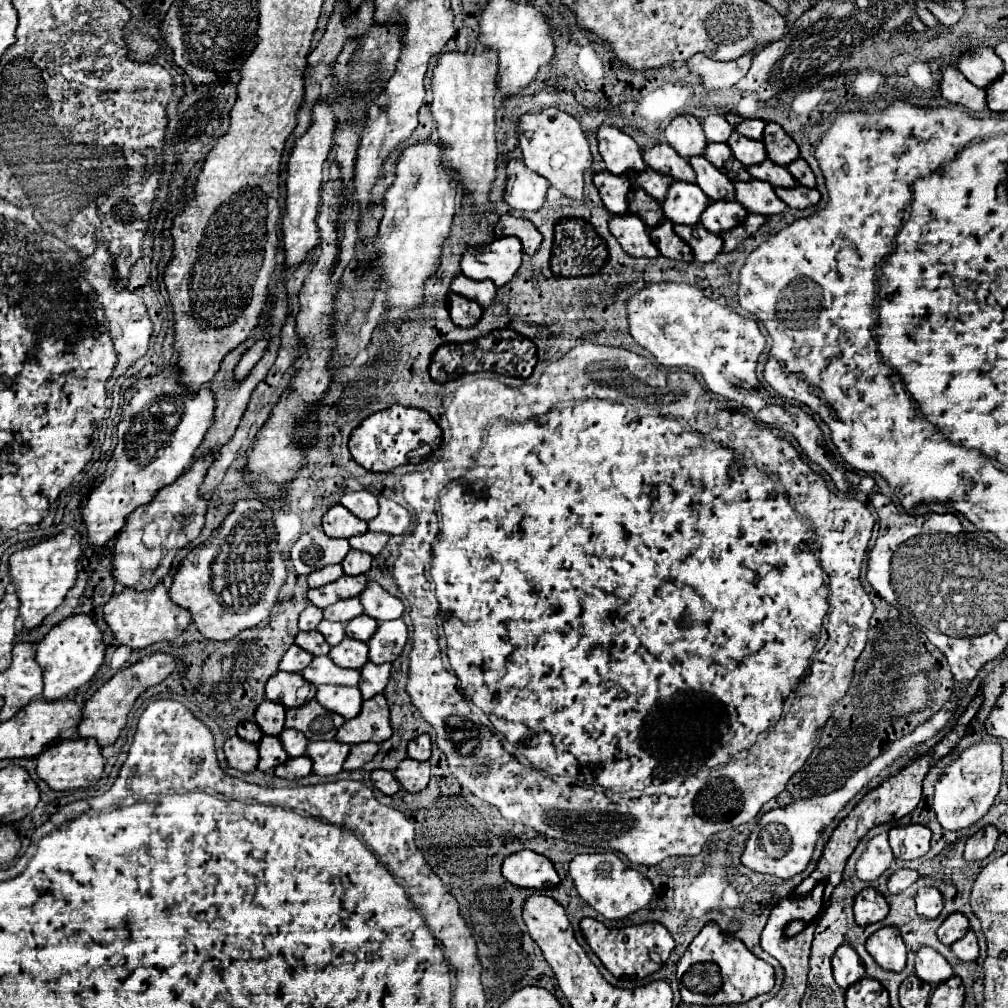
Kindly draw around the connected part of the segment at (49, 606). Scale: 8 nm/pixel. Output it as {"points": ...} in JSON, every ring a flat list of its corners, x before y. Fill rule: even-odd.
{"points":[[66,529,50,541,42,541,10,555,10,581,16,587,16,595,20,599,20,619,26,629,40,627,46,615,50,615,66,599,66,593,74,585,78,575,76,565,80,561,80,555,80,535,74,529]]}

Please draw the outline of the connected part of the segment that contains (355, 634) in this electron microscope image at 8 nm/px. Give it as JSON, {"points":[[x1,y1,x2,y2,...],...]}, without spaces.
{"points":[[358,615,356,619,352,619,352,621,346,623,346,637,358,639,358,641,366,643,374,635,376,627,378,627,376,619,372,619,368,615]]}

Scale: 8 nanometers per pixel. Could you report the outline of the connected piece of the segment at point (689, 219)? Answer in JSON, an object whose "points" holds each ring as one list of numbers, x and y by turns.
{"points":[[674,181,666,193,662,209,672,223,696,225,708,203,710,199,704,195,704,191,700,191,700,187,696,187,696,183]]}

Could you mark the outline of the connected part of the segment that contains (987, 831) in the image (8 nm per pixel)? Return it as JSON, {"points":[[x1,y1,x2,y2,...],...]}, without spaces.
{"points":[[986,825,984,829,980,829,978,833,974,833,968,841,966,841,966,851,964,851,964,857,968,861,980,861,980,859,986,859,992,851,994,851,994,845,996,845,996,839,998,839,998,829,994,825]]}

